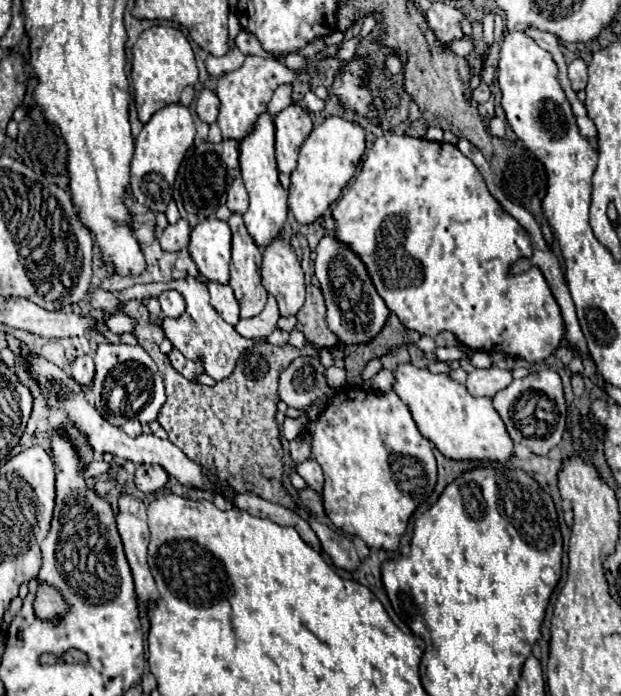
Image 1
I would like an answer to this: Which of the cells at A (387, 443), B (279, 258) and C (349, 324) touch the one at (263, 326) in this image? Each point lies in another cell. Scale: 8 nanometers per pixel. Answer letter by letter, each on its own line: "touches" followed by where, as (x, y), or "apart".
A: apart
B: touches (277, 303)
C: apart

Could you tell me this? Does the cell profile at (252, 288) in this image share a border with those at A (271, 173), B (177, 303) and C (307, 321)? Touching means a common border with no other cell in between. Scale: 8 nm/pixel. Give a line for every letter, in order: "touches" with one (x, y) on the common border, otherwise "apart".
A: touches (250, 234)
B: apart
C: apart

